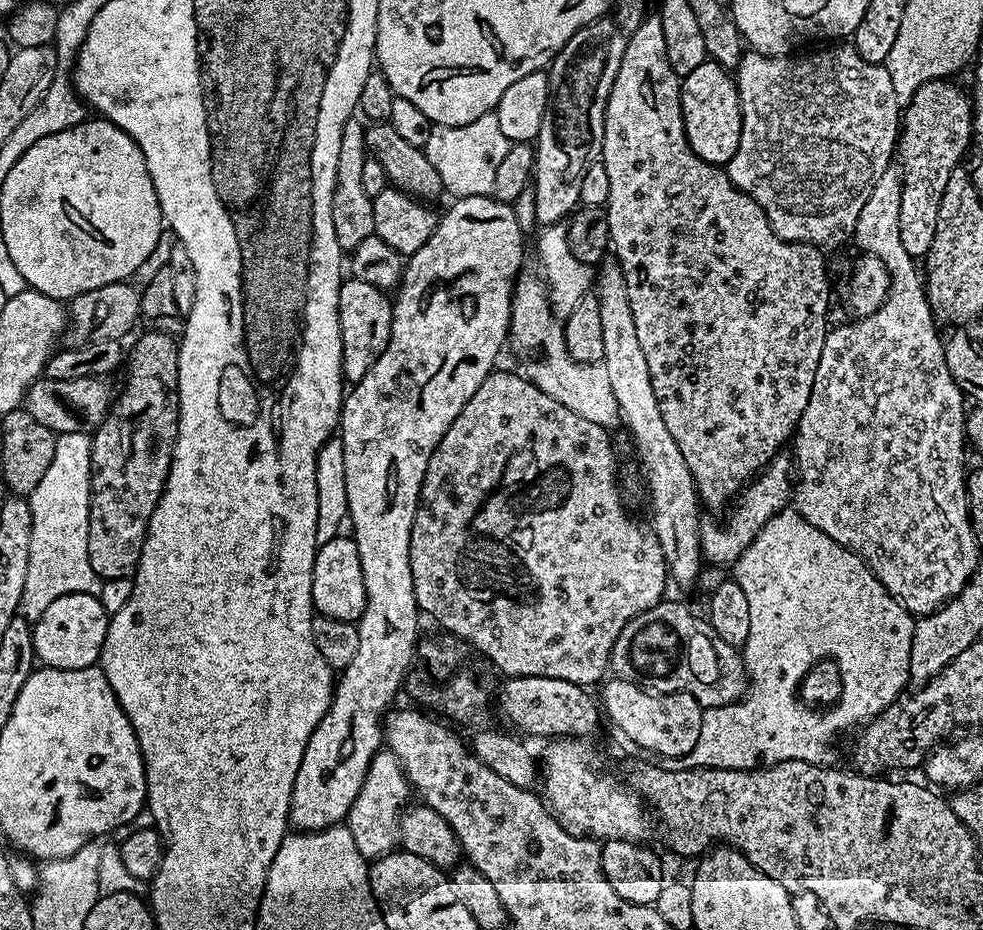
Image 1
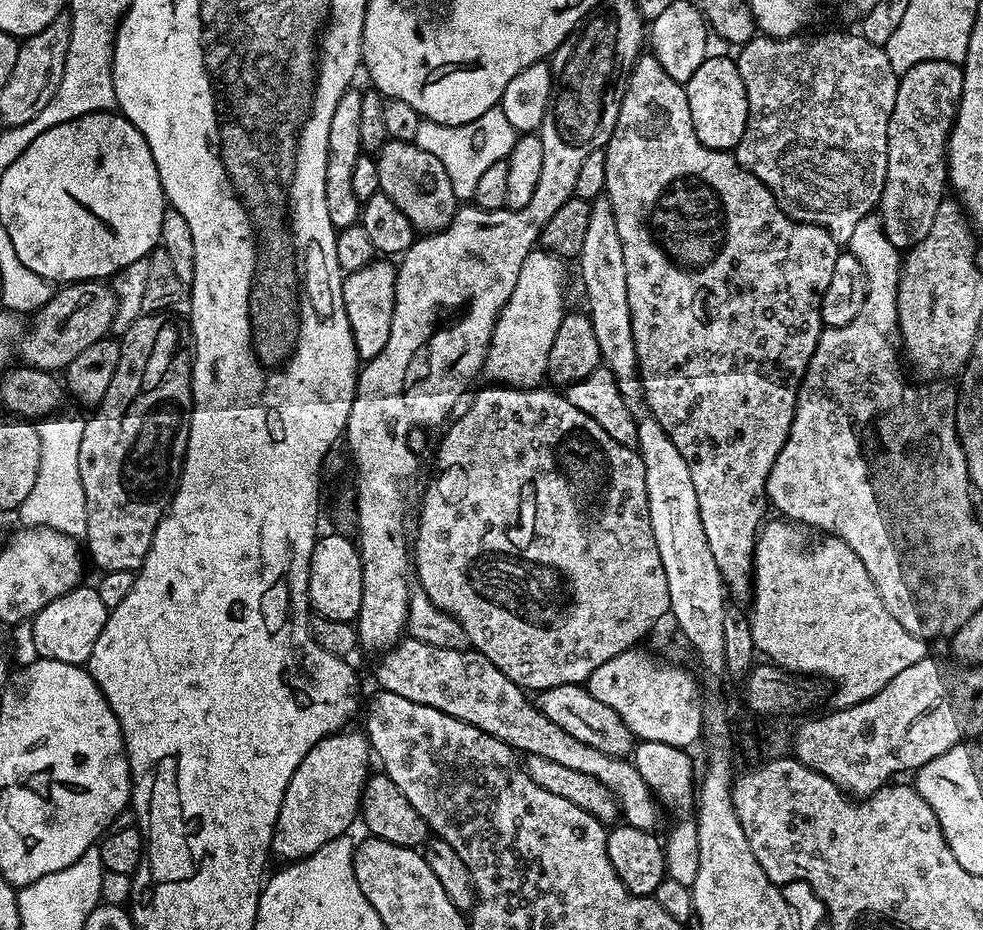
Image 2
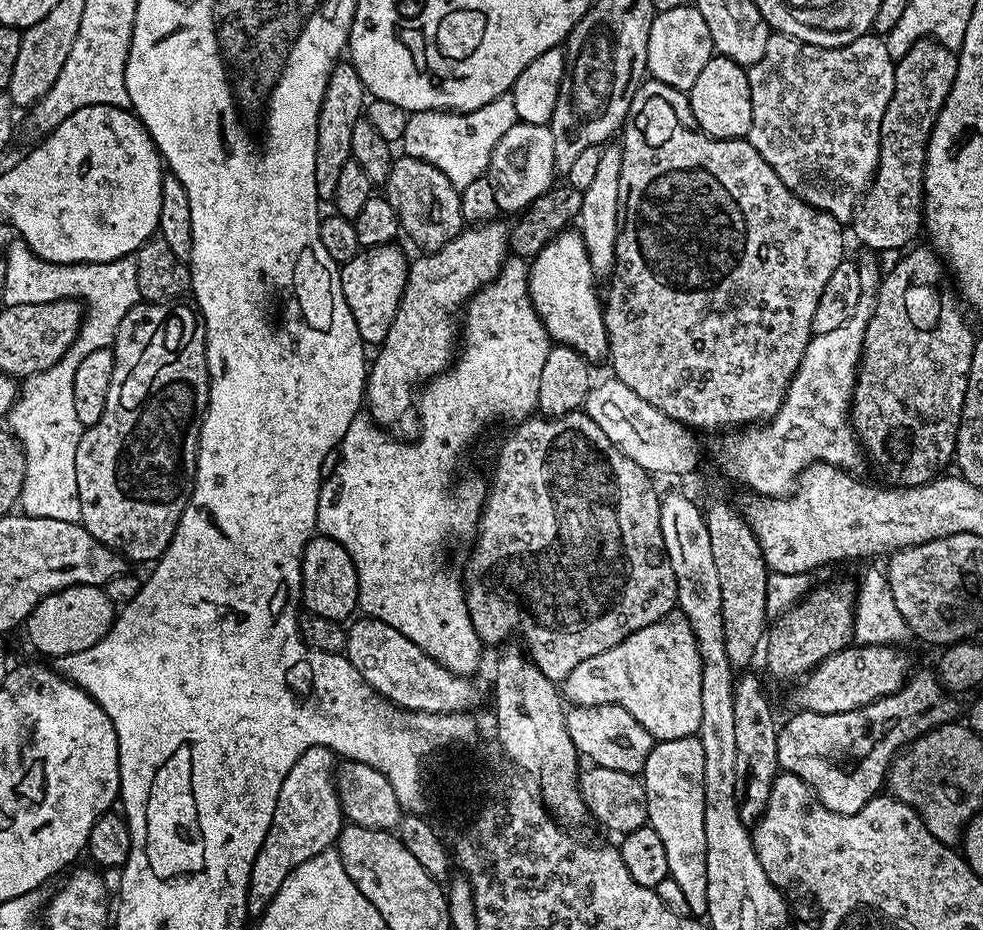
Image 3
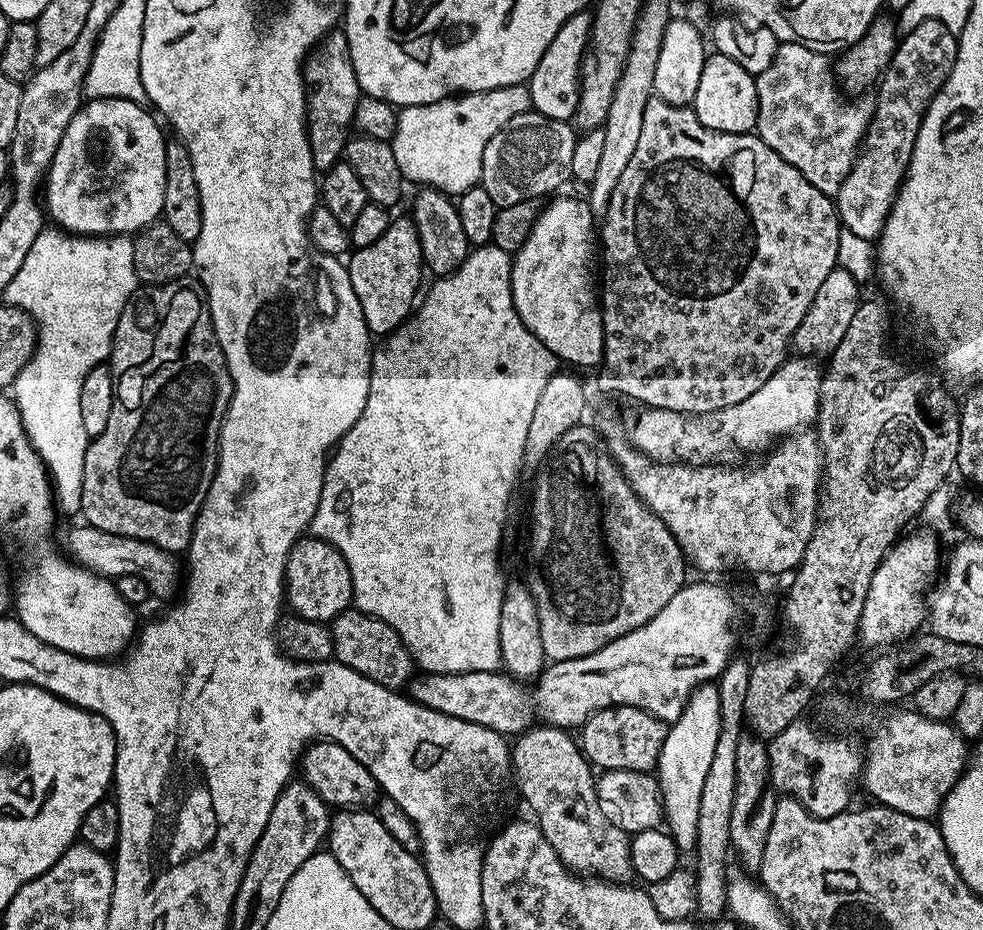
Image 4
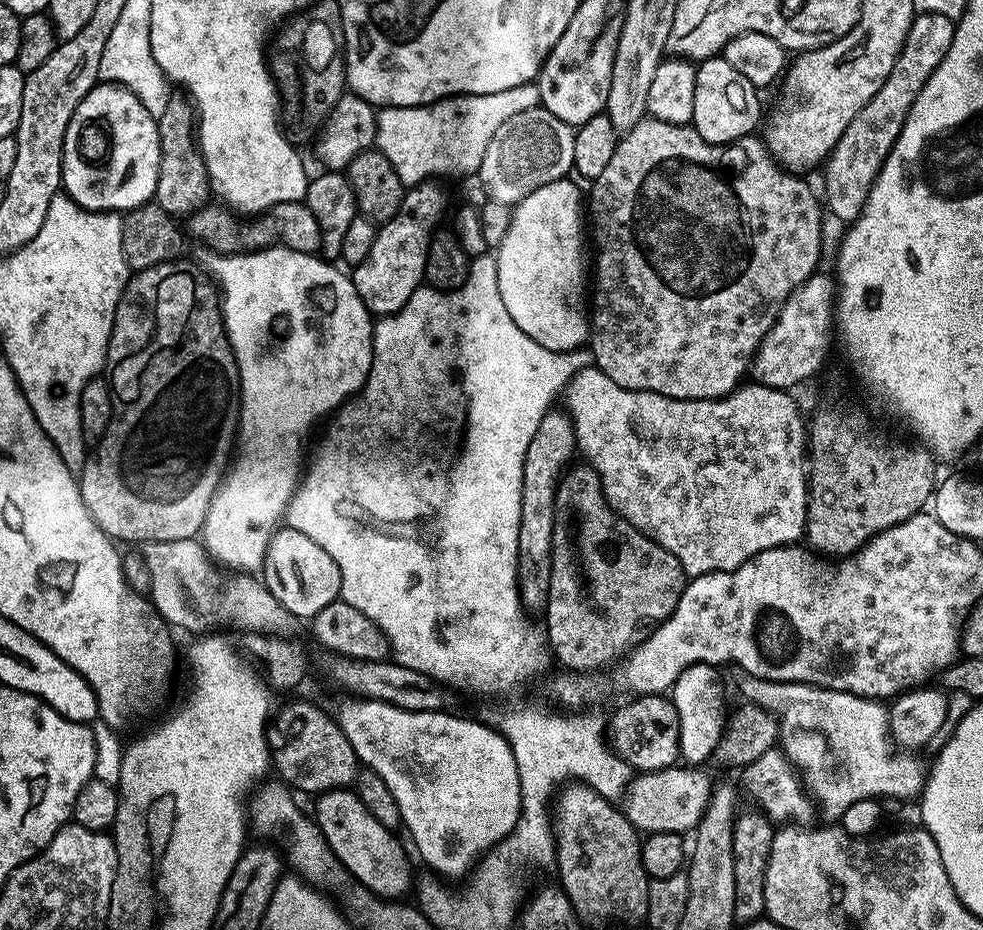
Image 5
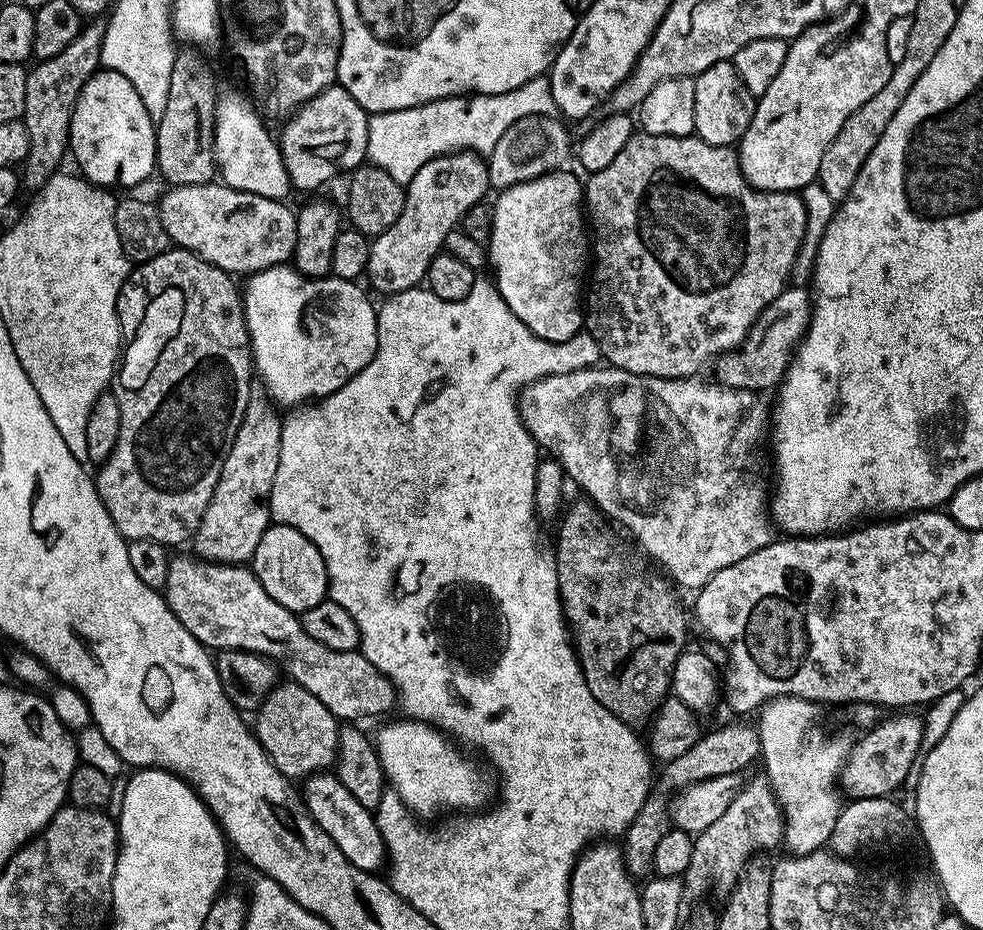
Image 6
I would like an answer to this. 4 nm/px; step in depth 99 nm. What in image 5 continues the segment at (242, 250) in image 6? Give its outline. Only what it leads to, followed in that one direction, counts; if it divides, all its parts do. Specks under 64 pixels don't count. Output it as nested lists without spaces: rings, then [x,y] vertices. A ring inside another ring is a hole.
[[[295,200],[269,208],[259,217],[257,224],[235,224],[233,213],[224,206],[205,206],[193,212],[187,221],[187,231],[208,243],[209,249],[221,254],[236,254],[241,250],[259,250],[279,242],[283,247],[299,252],[319,253],[322,242],[322,229],[318,226],[318,218],[310,214],[307,204]]]

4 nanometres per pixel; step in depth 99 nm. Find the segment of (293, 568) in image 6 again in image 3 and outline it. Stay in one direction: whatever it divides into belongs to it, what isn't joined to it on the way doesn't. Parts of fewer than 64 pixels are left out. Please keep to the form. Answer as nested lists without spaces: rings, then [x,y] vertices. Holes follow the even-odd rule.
[[[323,534],[313,535],[302,554],[300,590],[303,607],[322,618],[344,622],[353,615],[352,611],[354,613],[357,611],[360,587],[356,577],[356,567],[350,554],[346,554],[341,544]]]

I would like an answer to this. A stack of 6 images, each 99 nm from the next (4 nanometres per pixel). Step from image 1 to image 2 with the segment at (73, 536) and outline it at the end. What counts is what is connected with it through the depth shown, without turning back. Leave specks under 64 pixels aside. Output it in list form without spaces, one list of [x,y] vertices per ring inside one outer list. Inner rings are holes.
[[[53,414],[36,424],[38,438],[42,438],[42,462],[38,466],[38,479],[30,486],[30,495],[18,509],[19,523],[29,528],[49,528],[67,536],[83,538],[86,534],[86,494],[82,494],[82,482],[78,474],[78,446],[82,446],[84,420],[76,416]]]

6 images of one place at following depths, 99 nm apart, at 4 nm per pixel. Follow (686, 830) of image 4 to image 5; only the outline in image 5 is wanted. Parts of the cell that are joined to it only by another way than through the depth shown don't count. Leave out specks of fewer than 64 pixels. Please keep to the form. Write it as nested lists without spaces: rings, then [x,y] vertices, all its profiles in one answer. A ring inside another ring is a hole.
[[[696,663],[678,676],[670,690],[670,699],[678,710],[681,759],[692,766],[700,766],[710,760],[724,734],[728,710],[724,708],[726,688],[719,672],[717,665]]]

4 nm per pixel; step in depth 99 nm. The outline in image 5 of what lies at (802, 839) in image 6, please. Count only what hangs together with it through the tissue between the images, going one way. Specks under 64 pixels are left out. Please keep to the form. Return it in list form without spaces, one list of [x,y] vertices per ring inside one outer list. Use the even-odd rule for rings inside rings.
[[[744,678],[740,684],[743,699],[759,704],[769,712],[778,714],[780,725],[779,743],[782,751],[792,761],[793,768],[802,777],[802,783],[814,797],[815,803],[824,807],[825,821],[836,822],[854,802],[876,800],[889,796],[892,800],[908,800],[919,797],[924,791],[926,764],[912,750],[892,752],[894,741],[888,726],[889,709],[881,701],[868,700],[858,694],[846,694],[842,690],[819,688],[813,684],[787,684],[773,680]]]

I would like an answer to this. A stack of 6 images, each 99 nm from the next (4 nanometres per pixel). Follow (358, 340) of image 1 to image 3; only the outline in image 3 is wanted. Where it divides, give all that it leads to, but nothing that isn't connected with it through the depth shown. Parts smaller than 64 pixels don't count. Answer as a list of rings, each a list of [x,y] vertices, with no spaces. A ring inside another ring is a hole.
[[[393,242],[365,248],[350,258],[350,262],[340,265],[340,281],[346,306],[350,306],[350,314],[354,314],[354,326],[358,326],[358,334],[368,346],[383,344],[386,334],[390,334],[390,326],[394,326],[394,314],[398,314],[398,306],[406,290],[410,260],[404,257],[398,245]]]

